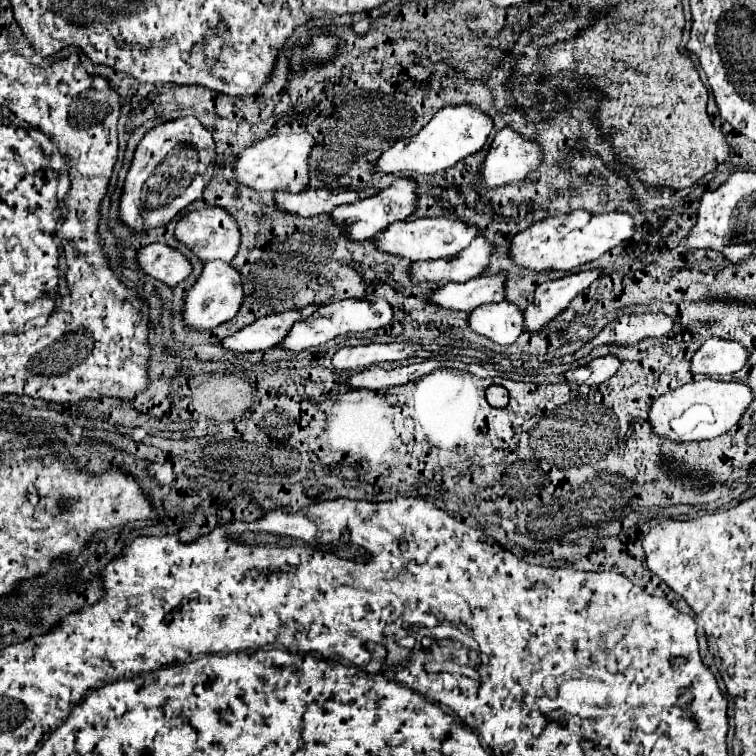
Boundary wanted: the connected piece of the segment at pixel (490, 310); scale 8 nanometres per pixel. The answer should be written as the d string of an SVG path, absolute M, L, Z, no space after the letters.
M506 300L484 304L484 308L476 308L468 314L468 328L500 346L510 346L522 334L524 314Z

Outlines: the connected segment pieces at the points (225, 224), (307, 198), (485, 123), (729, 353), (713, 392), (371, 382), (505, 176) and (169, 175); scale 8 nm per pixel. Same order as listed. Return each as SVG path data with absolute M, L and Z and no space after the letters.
M202 208L202 210L194 210L190 214L186 214L184 218L178 220L176 230L174 230L174 238L178 242L182 242L186 248L190 248L204 264L212 262L212 260L224 260L230 262L240 246L240 230L238 224L232 216L228 216L228 212L224 212L222 208Z
M302 190L298 194L288 194L288 192L276 192L274 194L274 204L278 210L286 214L296 214L302 218L310 218L316 214L326 214L334 210L336 206L342 206L348 200L360 198L358 194L348 194L344 196L340 190Z
M472 106L442 108L418 134L398 140L394 146L384 150L380 158L374 162L372 172L374 174L396 174L396 176L436 174L440 170L454 166L458 160L482 150L490 132L492 132L492 118L488 118L482 110L472 108Z
M724 338L706 340L692 356L690 372L702 376L724 376L738 372L748 360L748 350Z
M704 378L698 382L684 384L656 398L650 406L648 420L652 426L652 434L660 436L662 440L700 442L726 434L740 420L750 402L752 402L752 390L746 384Z
M424 360L420 364L412 364L412 366L404 366L404 368L392 368L392 370L372 366L368 370L362 370L358 374L346 378L346 386L380 390L380 388L388 388L388 386L408 384L412 380L418 380L420 376L430 374L436 368L440 368L440 362L434 362L434 360Z
M502 128L488 148L476 178L476 188L496 188L510 182L524 182L542 162L542 146L526 140L510 128Z
M194 116L154 126L146 132L134 152L120 194L118 220L132 232L148 232L150 228L166 226L184 208L202 198L202 190L212 178L210 170L214 158L212 134Z

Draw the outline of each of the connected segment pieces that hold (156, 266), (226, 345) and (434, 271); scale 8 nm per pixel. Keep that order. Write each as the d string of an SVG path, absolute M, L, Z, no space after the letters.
M160 242L140 248L136 254L136 264L138 270L164 282L170 288L182 282L192 272L190 262L178 250Z
M310 304L302 310L296 312L280 312L280 314L270 314L266 318L258 318L254 324L238 330L236 334L220 340L222 348L234 354L244 354L244 352L258 352L258 350L268 350L276 346L286 334L288 328L302 318L308 318L316 312L316 304Z
M476 236L464 252L452 258L416 262L410 266L410 278L414 284L420 282L466 282L476 278L486 266L494 252L494 244L488 244L484 236Z

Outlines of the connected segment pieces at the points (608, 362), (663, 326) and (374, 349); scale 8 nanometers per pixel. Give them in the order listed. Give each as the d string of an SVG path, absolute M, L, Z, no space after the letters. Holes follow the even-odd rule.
M604 356L604 358L598 358L596 362L590 362L590 378L586 380L588 384L602 384L606 382L610 376L616 374L616 370L620 368L620 360L616 356ZM592 378L598 378L598 380L592 380Z
M638 314L610 324L612 346L636 346L646 338L662 338L672 330L672 318L666 314Z
M366 344L366 346L346 346L332 356L332 366L336 370L358 370L378 362L396 362L412 356L430 356L422 346L412 344Z

